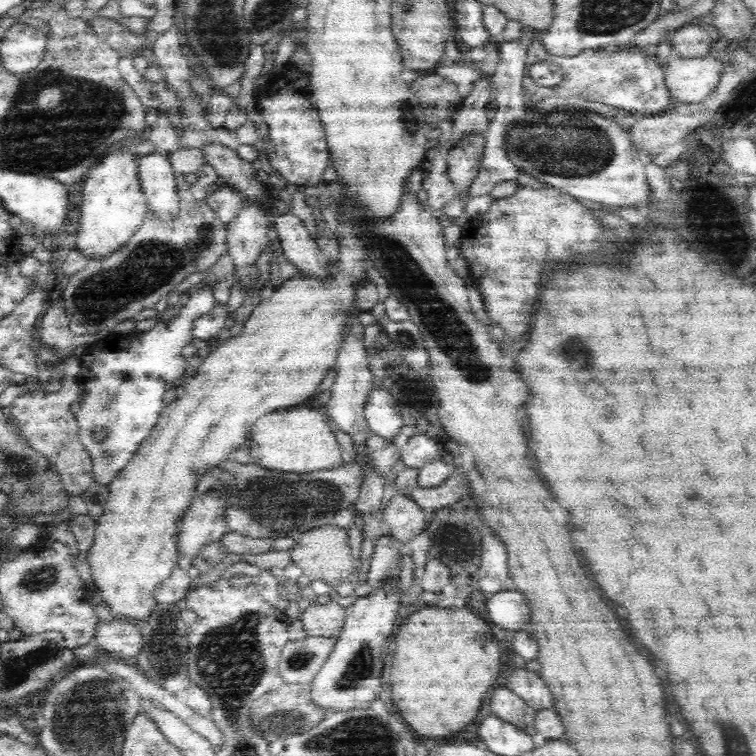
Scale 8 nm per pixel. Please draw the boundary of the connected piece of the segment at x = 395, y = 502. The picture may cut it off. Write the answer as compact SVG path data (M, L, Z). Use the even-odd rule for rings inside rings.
M399 491L384 508L383 523L390 535L404 544L416 538L426 528L426 517L412 498Z

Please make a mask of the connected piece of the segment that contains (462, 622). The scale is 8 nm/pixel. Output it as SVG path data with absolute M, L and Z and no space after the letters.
M428 605L416 608L405 618L396 636L390 641L396 642L392 672L390 672L390 692L392 700L402 712L404 722L422 736L444 738L454 732L464 730L480 712L482 700L500 675L500 647L496 644L492 630L484 617L471 608L438 608Z

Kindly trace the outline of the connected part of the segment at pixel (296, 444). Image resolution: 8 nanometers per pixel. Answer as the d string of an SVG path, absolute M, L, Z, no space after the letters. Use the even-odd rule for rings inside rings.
M316 405L290 408L262 416L252 427L249 439L252 462L268 470L308 474L345 464L335 433L330 430L326 418L316 411Z

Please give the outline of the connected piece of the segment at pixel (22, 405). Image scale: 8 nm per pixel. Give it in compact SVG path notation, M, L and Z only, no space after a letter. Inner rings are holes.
M74 357L66 358L59 363L61 370L70 373L61 381L58 392L49 393L42 389L32 389L18 395L11 403L10 411L14 420L18 422L16 430L19 436L26 441L36 452L44 455L59 472L65 492L72 496L82 497L85 490L92 486L95 478L92 472L90 453L78 439L78 421L70 406L78 398L78 388L75 384L74 373L78 369L78 360Z

